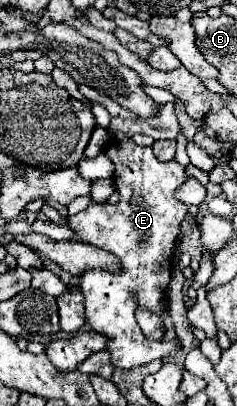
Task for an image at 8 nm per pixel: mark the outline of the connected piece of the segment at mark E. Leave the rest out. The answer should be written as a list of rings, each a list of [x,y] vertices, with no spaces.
[[[132,139],[124,141],[116,141],[109,144],[105,149],[106,155],[112,157],[116,171],[114,171],[114,183],[116,183],[116,191],[120,193],[120,203],[116,205],[90,205],[86,211],[72,215],[68,219],[68,225],[74,229],[74,237],[76,241],[84,241],[84,243],[92,243],[96,247],[108,249],[110,253],[114,253],[122,263],[124,269],[120,273],[108,273],[108,271],[88,271],[84,275],[80,275],[80,291],[84,295],[84,309],[86,309],[86,323],[100,335],[108,337],[108,345],[106,351],[112,357],[112,365],[114,367],[124,367],[124,369],[132,369],[138,365],[146,365],[152,359],[164,359],[172,349],[174,349],[174,341],[152,341],[148,339],[136,317],[134,311],[136,307],[146,307],[154,313],[162,313],[164,307],[164,295],[166,295],[166,287],[172,279],[172,255],[176,249],[176,241],[178,241],[178,233],[180,233],[180,223],[186,215],[186,205],[180,203],[174,197],[174,191],[188,179],[186,167],[182,167],[180,163],[172,161],[158,161],[152,152],[151,147],[143,147],[134,144]]]

